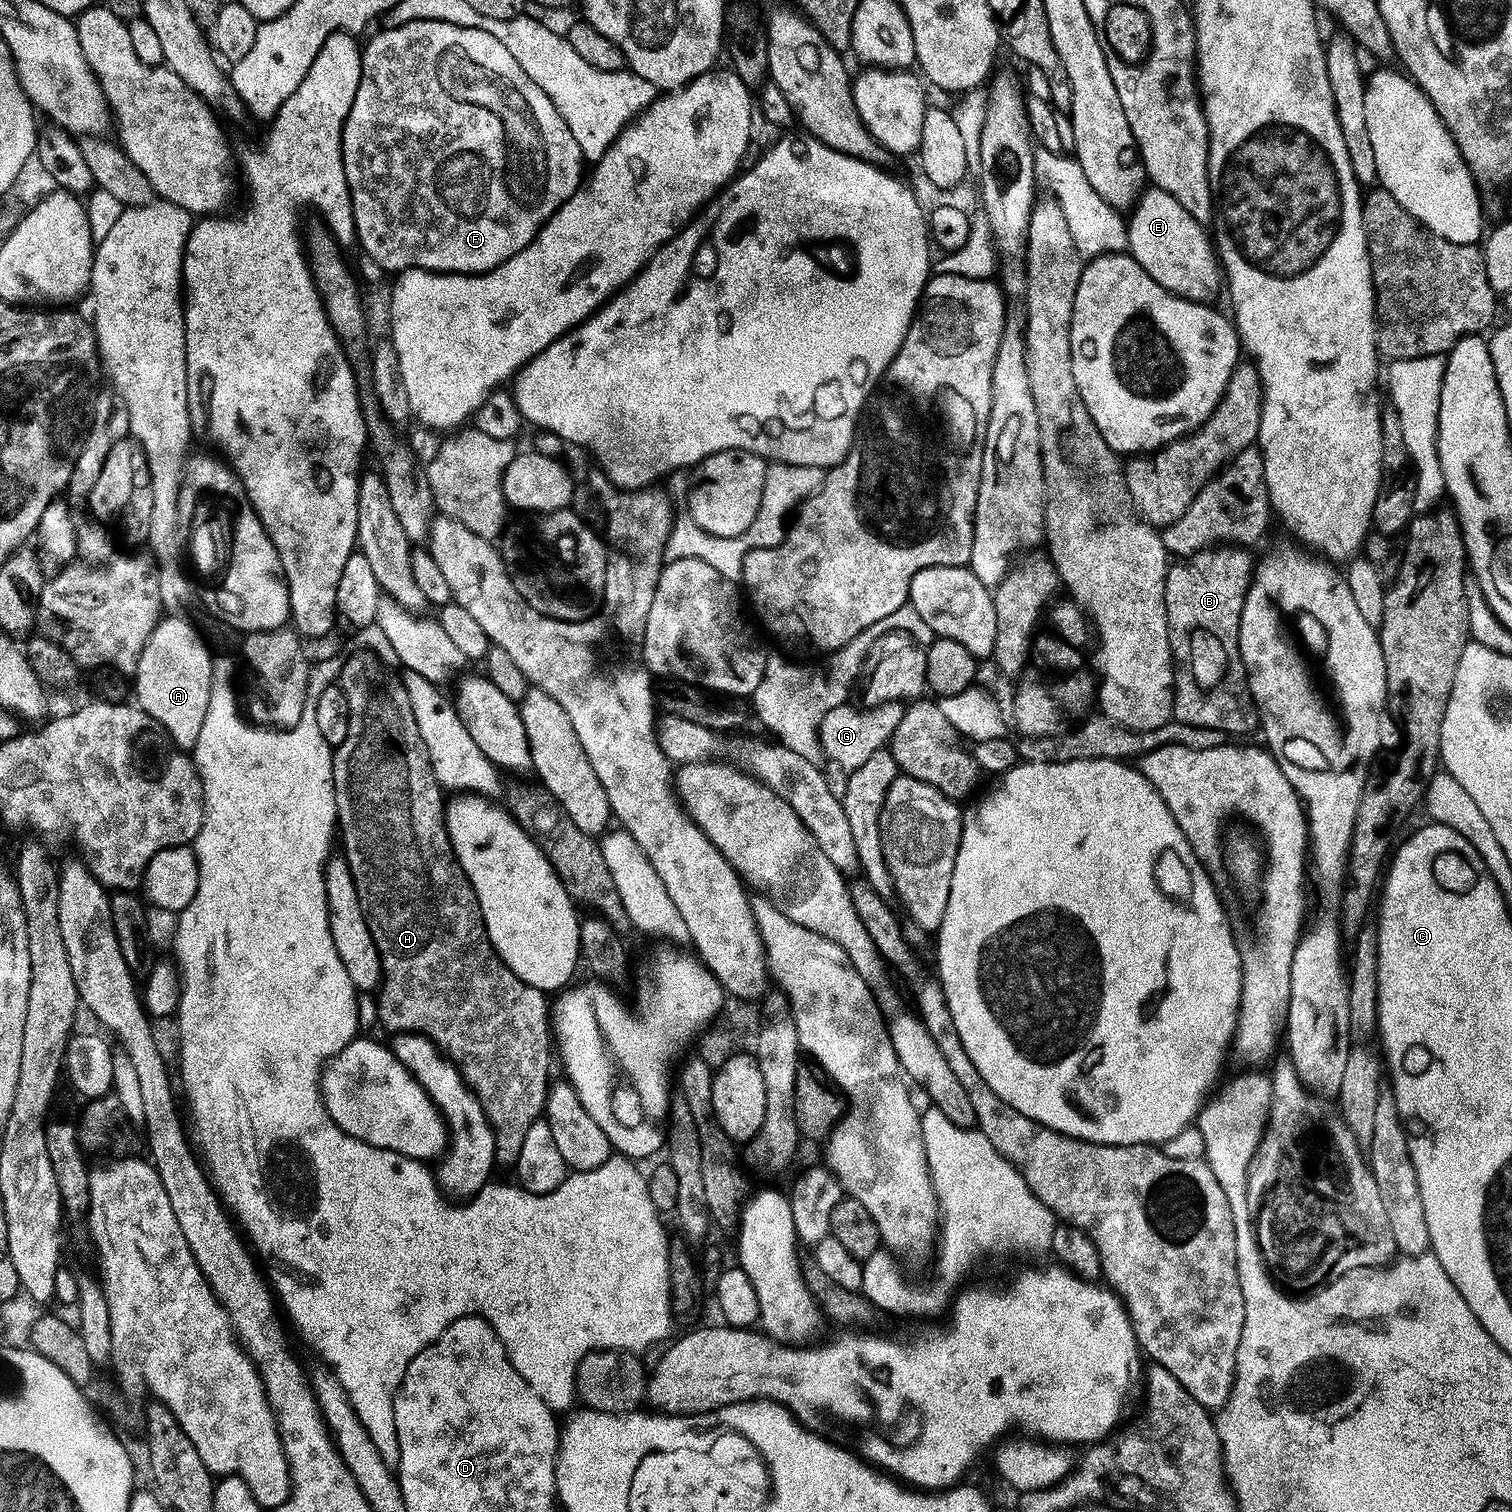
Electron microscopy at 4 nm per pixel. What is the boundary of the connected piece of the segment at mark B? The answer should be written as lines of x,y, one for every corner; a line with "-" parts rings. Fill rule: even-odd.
1209,546
1192,556
1177,559
1166,574
1168,637
1174,665
1172,714
1183,724
1213,728
1225,734
1248,732
1258,724
1256,705
1248,693
1248,675
1240,657
1238,630
1242,606
1254,571
1254,556
1240,546

